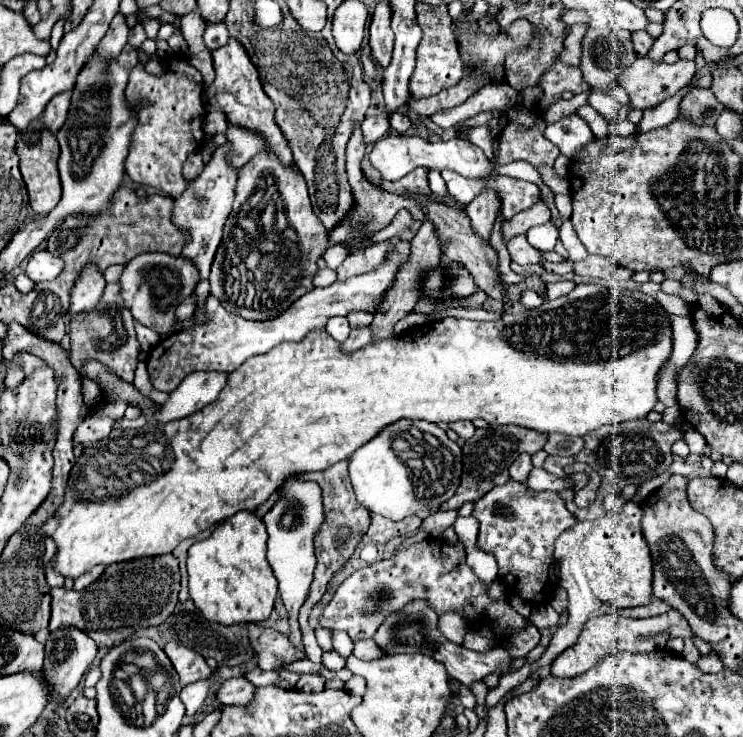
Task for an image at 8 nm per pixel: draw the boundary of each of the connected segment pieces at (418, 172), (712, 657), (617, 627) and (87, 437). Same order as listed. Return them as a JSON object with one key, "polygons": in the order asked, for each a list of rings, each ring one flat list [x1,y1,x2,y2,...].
{"polygons":[[[416,168,410,174,406,174,404,178,392,182,392,184,384,184,386,192,392,194,400,194,400,192,420,192,420,194,430,194,430,186,428,186,428,172,430,168]],[[710,652,698,660,698,668,702,672,720,672,724,668,724,664,716,652]],[[670,610,666,614,660,616,652,616,652,618,624,618,624,616,600,616,600,618,590,618,576,644,572,644,570,648,566,648,554,662,552,662,552,674,560,676,560,678,572,678,578,676,582,672,586,672,588,668,592,668,592,664,596,664,602,656,608,656,612,652,620,652,620,650,628,650,628,652,652,652,652,648,664,648,666,642,670,638,692,638,692,628,686,622,686,618,676,612]],[[90,416,90,418,86,418,86,420,76,428,74,442,80,442,80,444,88,446,88,444,94,444,96,440,106,438,110,432,112,432,112,420,100,418,100,416]]]}

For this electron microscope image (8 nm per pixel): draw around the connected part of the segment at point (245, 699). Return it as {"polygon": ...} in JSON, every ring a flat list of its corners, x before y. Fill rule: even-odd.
{"polygon":[[244,676,240,678,232,678,222,682,220,690,218,690,218,700,220,704,228,706,228,704,250,704,254,700,256,694,256,686,246,680]]}

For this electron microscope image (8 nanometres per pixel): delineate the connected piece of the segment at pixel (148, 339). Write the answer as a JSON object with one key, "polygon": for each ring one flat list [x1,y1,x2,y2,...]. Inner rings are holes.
{"polygon":[[136,324,136,334,138,334,138,342,140,342,142,352,150,352,152,346,156,346,158,340,160,340,160,336,154,330,150,330,142,324]]}

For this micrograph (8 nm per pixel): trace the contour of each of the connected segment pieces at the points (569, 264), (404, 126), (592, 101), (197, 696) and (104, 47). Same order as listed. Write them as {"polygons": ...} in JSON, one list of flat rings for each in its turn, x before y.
{"polygons":[[[564,260,564,262,556,262,556,264,550,264,546,262,544,268,548,272,556,272,556,274,566,274,566,272,572,272,574,270,574,262,572,260]],[[392,112,392,114,390,114,390,128,392,128,392,130,404,134,410,126,412,126,412,122,410,122,408,116,404,116,404,114,400,114,400,112]],[[594,90,594,92,590,94,588,104,590,104,592,108,596,108,608,122,612,122,612,118,616,116,616,110,618,110,618,100,614,100,612,96,608,96,608,94,604,94,604,92,598,92,598,90]],[[214,672,210,678,198,680,198,682,188,684,188,686,182,688,180,698,182,698,182,704,186,706,186,716,194,716,194,714,202,708,206,696,208,696,208,692,210,692,210,686,212,686,214,678,216,678,216,672]],[[118,12,112,22,110,28,106,32,106,36,100,40,98,44,98,52,106,58,118,56,122,52,122,48,126,46,126,38,128,38,128,24,126,24,126,16,122,12]]]}

